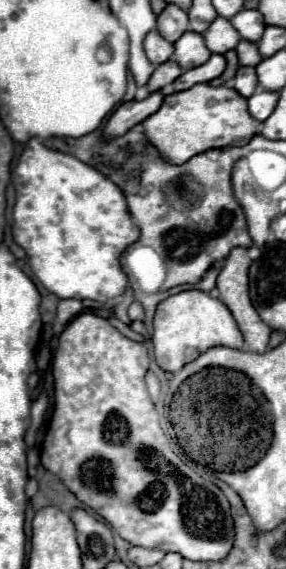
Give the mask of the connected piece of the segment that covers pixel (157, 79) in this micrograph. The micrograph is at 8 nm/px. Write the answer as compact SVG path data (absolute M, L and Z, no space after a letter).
M167 61L167 63L159 65L159 67L153 71L151 79L147 81L147 87L149 87L151 93L153 93L153 91L161 91L161 89L167 87L169 83L173 83L179 75L181 75L181 67L179 67L175 61Z

